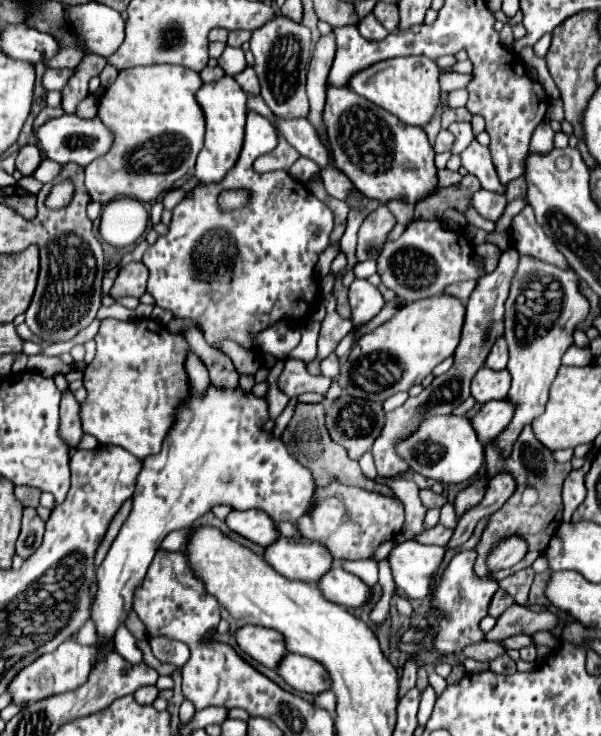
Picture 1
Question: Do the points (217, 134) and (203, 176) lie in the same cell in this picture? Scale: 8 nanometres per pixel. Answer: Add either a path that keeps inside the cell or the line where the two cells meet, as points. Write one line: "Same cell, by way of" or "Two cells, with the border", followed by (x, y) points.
Same cell, by way of (220, 170)

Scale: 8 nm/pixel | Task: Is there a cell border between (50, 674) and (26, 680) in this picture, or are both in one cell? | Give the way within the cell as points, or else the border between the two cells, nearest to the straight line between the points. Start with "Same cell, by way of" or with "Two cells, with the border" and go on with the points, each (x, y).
Same cell, by way of (34, 671)

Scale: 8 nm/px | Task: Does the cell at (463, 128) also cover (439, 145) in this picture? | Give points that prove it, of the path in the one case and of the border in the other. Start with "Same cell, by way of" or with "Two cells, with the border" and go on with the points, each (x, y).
Two cells, with the border (448, 129), (454, 135), (454, 143), (450, 151)

